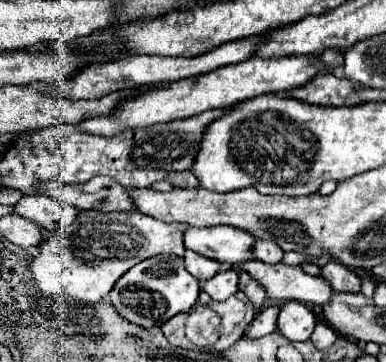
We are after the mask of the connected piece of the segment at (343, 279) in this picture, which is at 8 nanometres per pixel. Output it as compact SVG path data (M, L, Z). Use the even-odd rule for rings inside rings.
M330 260L330 262L322 268L322 276L334 286L336 292L356 294L356 292L360 292L360 288L362 288L360 276L356 276L350 268L342 266L342 264L336 262L336 260Z

